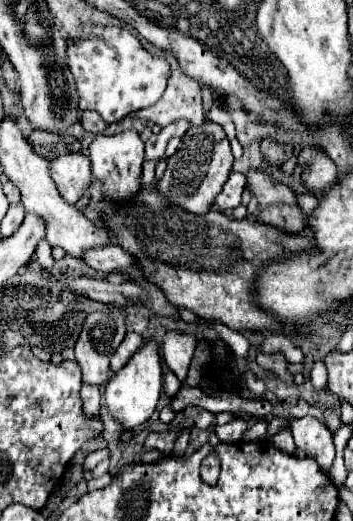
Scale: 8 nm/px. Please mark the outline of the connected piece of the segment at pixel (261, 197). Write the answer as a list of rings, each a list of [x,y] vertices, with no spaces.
[[[249,168],[247,172],[247,188],[251,192],[251,196],[255,196],[259,200],[259,206],[265,208],[273,202],[287,202],[287,204],[295,204],[295,194],[289,186],[281,184],[279,180],[275,180],[271,174],[263,172],[263,170],[255,170]]]

